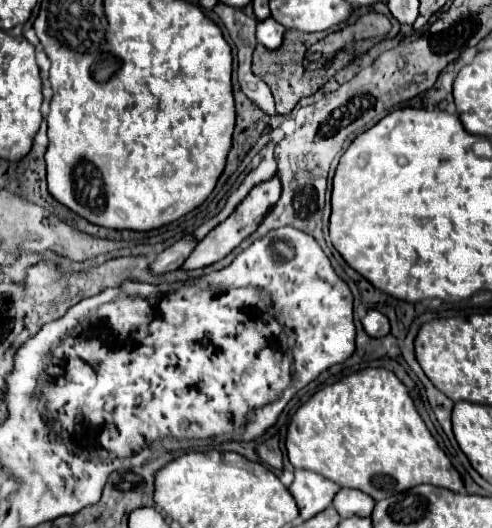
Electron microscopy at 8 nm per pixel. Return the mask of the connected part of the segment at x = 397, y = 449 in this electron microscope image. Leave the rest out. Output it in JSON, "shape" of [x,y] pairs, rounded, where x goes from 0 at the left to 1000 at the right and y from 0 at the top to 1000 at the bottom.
{"shape":[[[742,697],[648,739],[600,780],[579,848],[596,886],[636,890],[689,920],[726,924],[758,947],[852,917],[941,928],[937,898],[888,845],[831,739],[783,697]]]}

